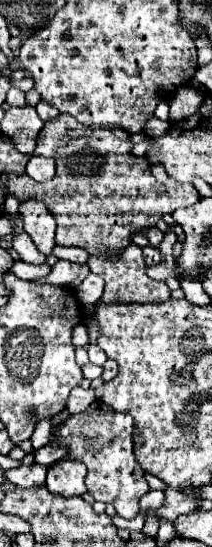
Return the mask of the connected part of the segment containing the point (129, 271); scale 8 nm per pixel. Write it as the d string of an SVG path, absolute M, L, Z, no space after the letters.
M137 245L129 247L129 251L121 255L121 259L101 259L101 257L91 255L87 265L93 273L97 273L105 281L101 303L111 305L111 303L165 303L169 301L169 287L165 285L165 281L153 281L147 277L145 273L147 267L143 263L141 247Z

